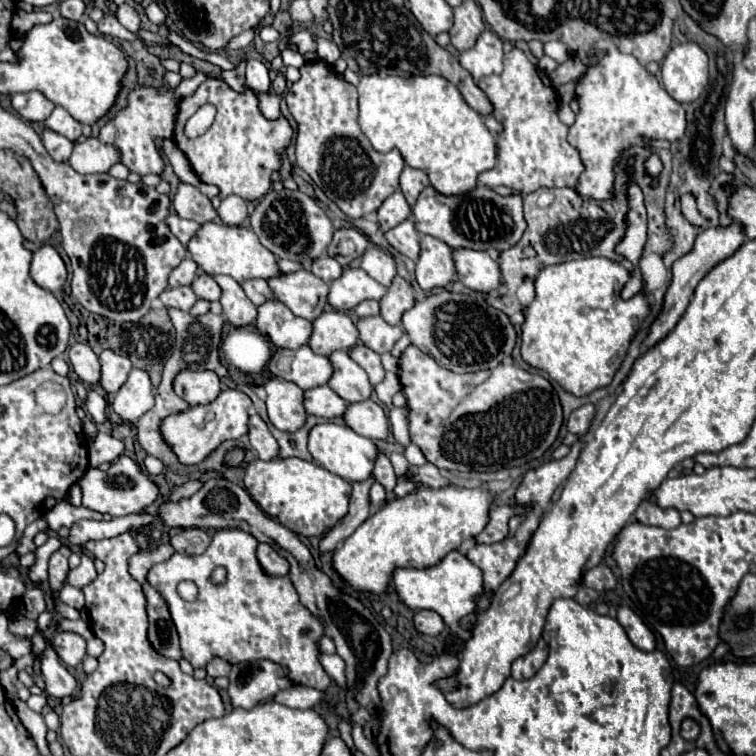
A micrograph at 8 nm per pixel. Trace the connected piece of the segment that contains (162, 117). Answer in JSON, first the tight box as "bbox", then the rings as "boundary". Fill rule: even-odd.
{"bbox":[99,86,179,176],"boundary":[[[141,86],[135,88],[129,94],[129,104],[125,110],[117,112],[111,122],[107,122],[101,128],[99,140],[107,146],[113,146],[121,154],[121,162],[139,176],[145,174],[161,174],[163,172],[163,160],[155,146],[155,138],[167,138],[173,136],[173,124],[175,124],[175,100],[179,100],[173,92],[157,94],[155,88]]]}

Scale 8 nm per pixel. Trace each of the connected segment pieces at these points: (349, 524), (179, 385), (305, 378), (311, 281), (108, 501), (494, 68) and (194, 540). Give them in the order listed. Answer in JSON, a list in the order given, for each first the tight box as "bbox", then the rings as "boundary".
[{"bbox":[319,474,375,554],"boundary":[[[371,474],[363,482],[353,482],[353,492],[351,492],[351,502],[349,502],[349,514],[335,524],[329,534],[325,534],[319,542],[319,554],[333,552],[343,540],[347,540],[369,516],[371,516],[371,500],[369,500],[369,490],[371,484],[375,482],[375,476]]]},{"bbox":[173,370,221,406],"boundary":[[[181,370],[173,380],[173,390],[179,398],[195,406],[215,400],[215,396],[221,392],[221,382],[215,372]]]},{"bbox":[269,346,333,390],"boundary":[[[309,346],[299,350],[275,350],[269,360],[269,370],[273,376],[297,384],[301,390],[327,384],[333,374],[327,356],[315,354]]]},{"bbox":[267,268,329,320],"boundary":[[[303,268],[297,272],[269,278],[267,282],[273,290],[273,296],[283,302],[295,316],[301,316],[305,320],[315,318],[313,310],[329,290],[329,286],[321,278]]]},{"bbox":[79,456,159,516],"boundary":[[[119,456],[107,472],[89,468],[85,476],[79,480],[79,486],[83,490],[85,508],[97,510],[101,514],[111,514],[111,516],[127,516],[127,514],[141,512],[147,506],[151,506],[159,496],[157,484],[129,456]]]},{"bbox":[459,30,503,80],"boundary":[[[485,30],[479,34],[473,48],[463,50],[459,54],[459,64],[475,78],[481,80],[489,74],[499,74],[503,70],[503,48],[501,40],[491,32]]]},{"bbox":[171,528,211,554],"boundary":[[[187,528],[171,536],[171,546],[181,554],[203,554],[209,542],[211,542],[209,534],[201,528]]]}]

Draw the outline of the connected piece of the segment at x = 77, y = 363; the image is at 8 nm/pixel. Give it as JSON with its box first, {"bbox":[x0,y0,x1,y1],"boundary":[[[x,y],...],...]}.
{"bbox":[69,344,99,384],"boundary":[[[73,344],[69,348],[69,358],[71,358],[71,366],[77,372],[77,376],[81,378],[81,382],[85,384],[97,384],[99,382],[99,358],[97,354],[91,350],[89,344]]]}

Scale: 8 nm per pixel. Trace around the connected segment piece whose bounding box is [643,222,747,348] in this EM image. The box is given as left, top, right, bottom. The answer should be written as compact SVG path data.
M733 222L729 228L725 228L725 230L723 230L723 228L703 230L703 232L695 238L695 244L693 244L691 252L687 252L685 256L681 256L679 260L673 262L673 268L671 268L673 280L671 280L671 286L669 286L667 292L665 292L661 312L659 312L659 316L655 318L655 322L651 324L651 328L649 328L649 332L647 332L645 340L643 340L643 346L645 346L645 348L653 348L659 340L663 340L663 338L669 334L669 330L675 328L675 324L679 322L679 318L681 318L683 312L687 310L687 304L689 304L689 300L691 300L691 296L693 296L695 286L699 284L699 280L701 280L717 262L721 262L721 260L725 260L727 256L731 256L745 240L747 240L747 238L743 236L739 224L735 224L735 222Z

